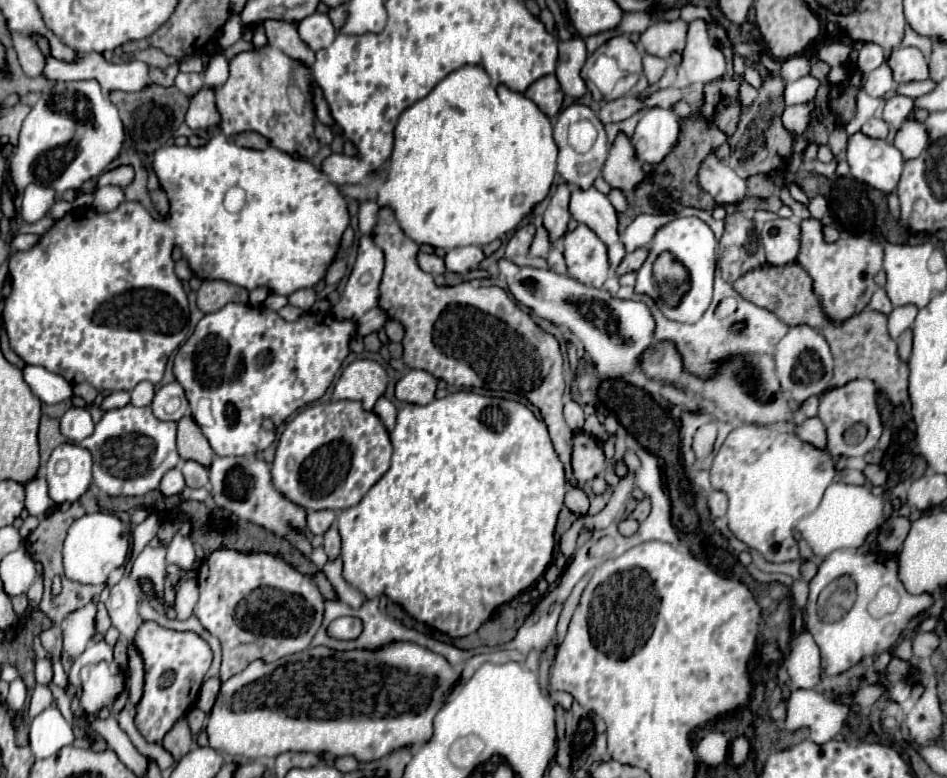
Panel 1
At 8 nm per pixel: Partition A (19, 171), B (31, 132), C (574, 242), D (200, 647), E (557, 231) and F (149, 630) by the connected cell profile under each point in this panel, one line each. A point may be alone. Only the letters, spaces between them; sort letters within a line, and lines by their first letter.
A B
C
D F
E

